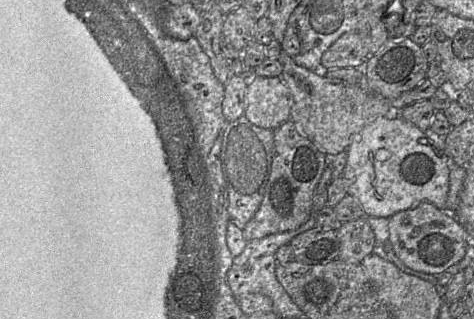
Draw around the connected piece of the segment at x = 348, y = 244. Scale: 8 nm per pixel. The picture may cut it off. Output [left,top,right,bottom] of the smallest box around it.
[337,218,376,264]

